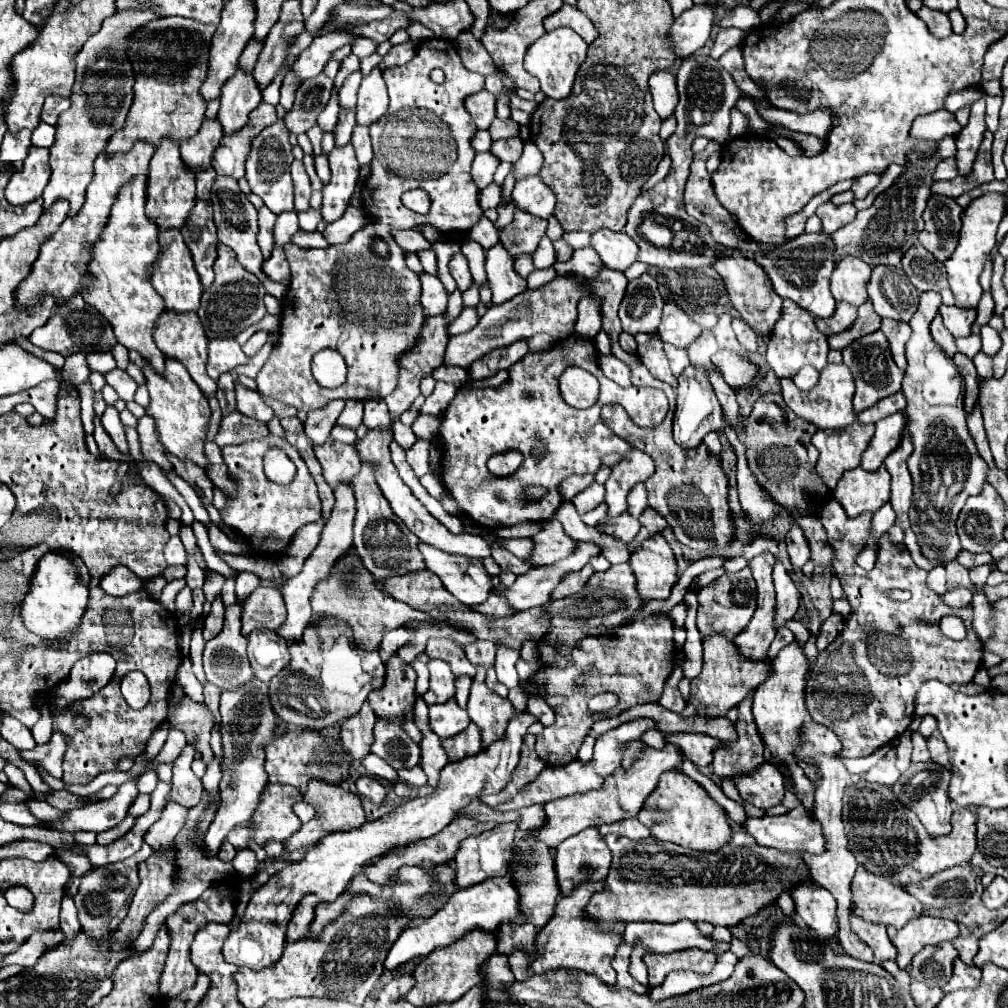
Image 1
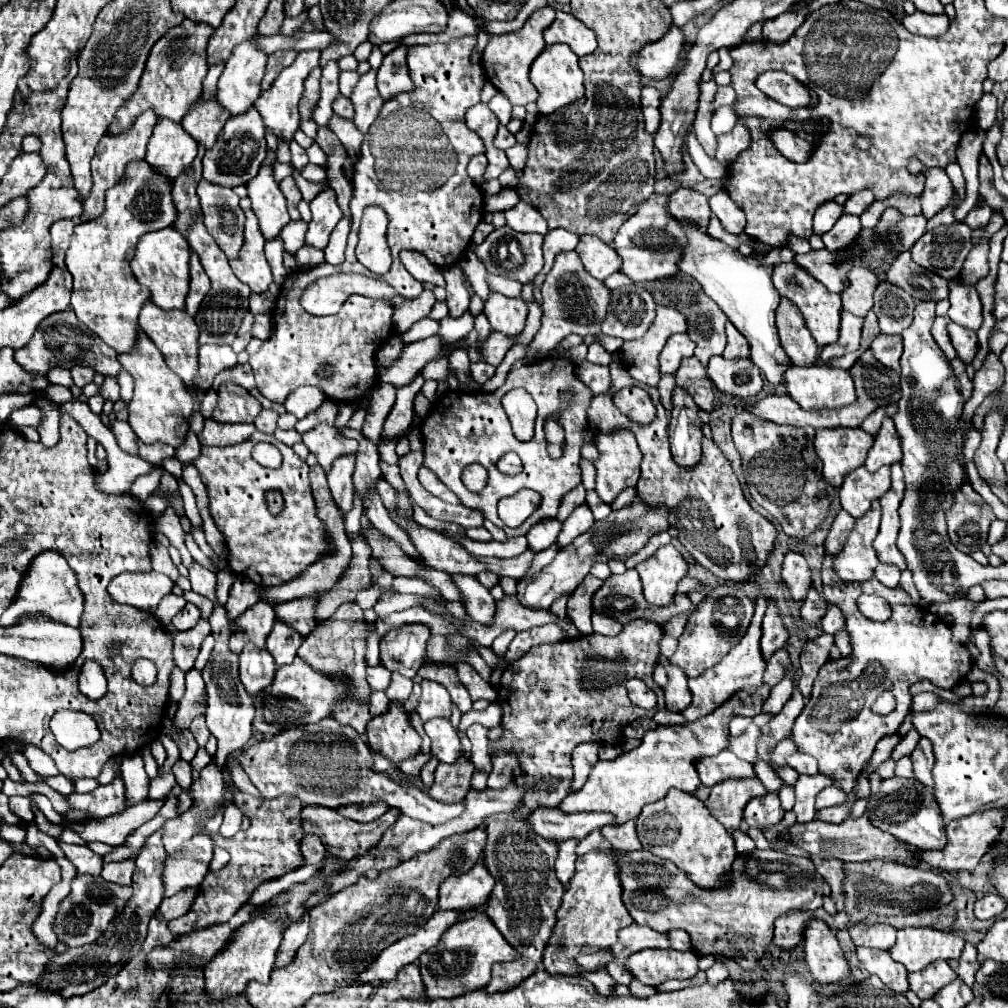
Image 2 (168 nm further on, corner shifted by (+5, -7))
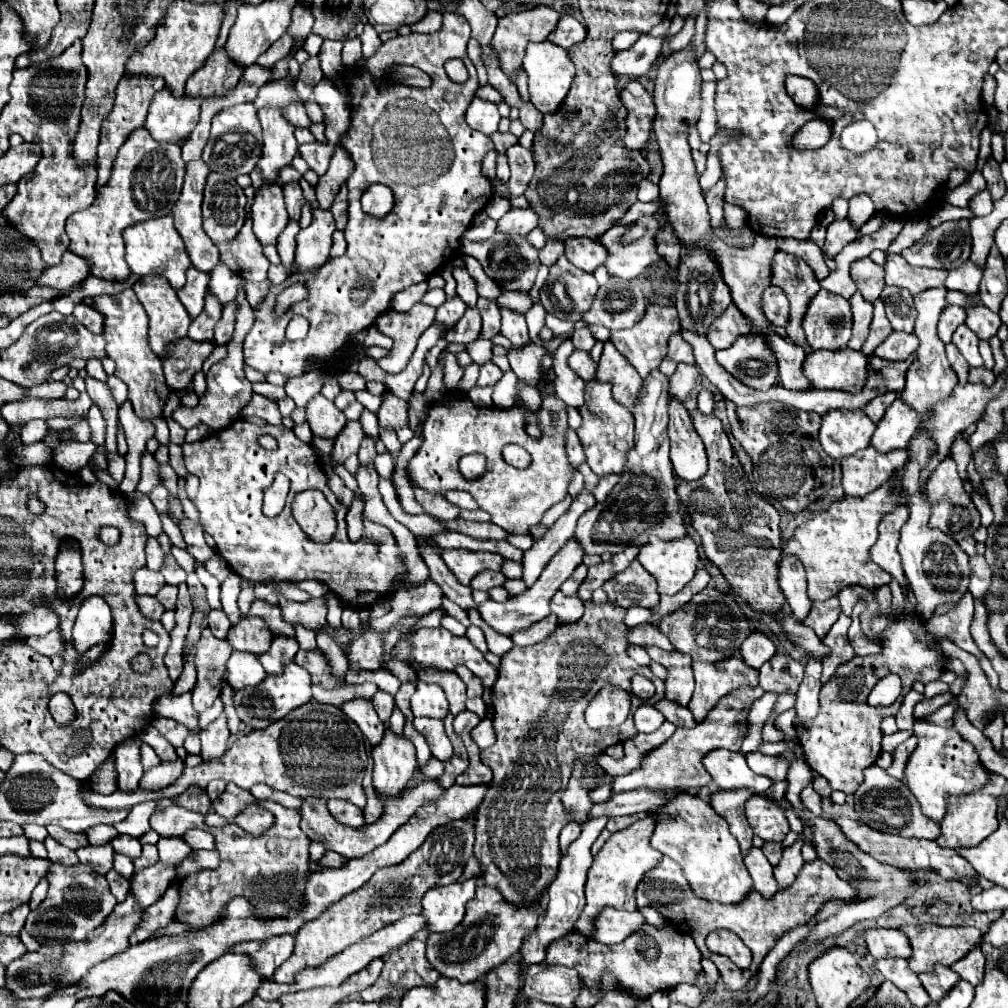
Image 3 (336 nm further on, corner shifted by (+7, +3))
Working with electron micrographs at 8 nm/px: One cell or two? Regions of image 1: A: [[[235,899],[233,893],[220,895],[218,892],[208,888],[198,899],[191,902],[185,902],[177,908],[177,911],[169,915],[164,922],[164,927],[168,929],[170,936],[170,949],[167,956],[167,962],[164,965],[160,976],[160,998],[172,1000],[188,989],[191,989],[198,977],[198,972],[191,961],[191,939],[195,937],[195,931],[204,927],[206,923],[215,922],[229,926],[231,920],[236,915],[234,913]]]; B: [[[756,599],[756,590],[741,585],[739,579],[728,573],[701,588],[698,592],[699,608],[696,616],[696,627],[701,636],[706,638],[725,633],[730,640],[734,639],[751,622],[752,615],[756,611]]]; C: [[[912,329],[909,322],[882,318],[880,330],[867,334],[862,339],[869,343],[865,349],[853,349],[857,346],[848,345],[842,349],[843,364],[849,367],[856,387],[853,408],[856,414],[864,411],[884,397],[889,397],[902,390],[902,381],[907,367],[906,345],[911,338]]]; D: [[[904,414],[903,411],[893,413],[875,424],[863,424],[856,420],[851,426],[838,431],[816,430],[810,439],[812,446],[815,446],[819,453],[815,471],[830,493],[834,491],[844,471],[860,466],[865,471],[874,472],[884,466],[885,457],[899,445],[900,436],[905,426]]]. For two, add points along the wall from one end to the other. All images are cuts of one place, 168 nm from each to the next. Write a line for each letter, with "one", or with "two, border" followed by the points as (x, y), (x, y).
A: one
B: one
C: two, border (880, 329), (888, 343), (890, 355), (894, 362), (903, 370)
D: two, border (874, 424), (875, 429), (872, 437), (860, 454), (860, 465)

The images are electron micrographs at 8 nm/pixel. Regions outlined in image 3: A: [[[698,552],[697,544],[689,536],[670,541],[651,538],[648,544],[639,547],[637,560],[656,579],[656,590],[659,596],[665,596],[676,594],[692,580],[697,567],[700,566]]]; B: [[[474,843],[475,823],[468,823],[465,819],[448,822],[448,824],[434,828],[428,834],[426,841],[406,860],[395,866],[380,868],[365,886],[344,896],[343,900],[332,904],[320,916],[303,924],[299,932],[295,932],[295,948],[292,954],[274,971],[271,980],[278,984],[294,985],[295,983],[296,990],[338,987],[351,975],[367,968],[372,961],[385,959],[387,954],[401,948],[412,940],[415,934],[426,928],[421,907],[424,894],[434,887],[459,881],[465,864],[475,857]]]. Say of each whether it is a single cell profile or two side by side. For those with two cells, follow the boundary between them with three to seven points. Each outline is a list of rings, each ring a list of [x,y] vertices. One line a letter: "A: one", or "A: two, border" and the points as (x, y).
A: one
B: two, border (421, 915), (404, 915), (348, 945), (317, 967), (304, 968), (296, 975), (295, 983)

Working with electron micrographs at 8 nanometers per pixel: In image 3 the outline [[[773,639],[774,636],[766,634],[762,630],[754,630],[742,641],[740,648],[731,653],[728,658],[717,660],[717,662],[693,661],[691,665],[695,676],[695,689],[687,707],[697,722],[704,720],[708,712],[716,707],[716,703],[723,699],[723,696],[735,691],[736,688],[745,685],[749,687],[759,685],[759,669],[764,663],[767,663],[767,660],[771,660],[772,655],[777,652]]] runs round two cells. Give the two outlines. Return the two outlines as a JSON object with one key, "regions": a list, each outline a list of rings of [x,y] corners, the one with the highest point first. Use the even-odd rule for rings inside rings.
{"regions":[[[[762,630],[751,631],[739,648],[741,659],[744,659],[748,667],[760,669],[777,652],[773,639],[774,636],[766,634]]],[[[740,649],[731,653],[731,656],[724,658],[724,660],[717,660],[717,662],[695,660],[691,665],[693,675],[695,676],[695,689],[687,707],[697,722],[704,720],[708,712],[716,707],[716,703],[720,699],[723,699],[723,696],[735,691],[736,688],[744,687],[745,685],[749,687],[759,685],[759,669],[753,669],[752,667],[748,667],[748,664],[745,664],[744,659],[741,659]]]]}

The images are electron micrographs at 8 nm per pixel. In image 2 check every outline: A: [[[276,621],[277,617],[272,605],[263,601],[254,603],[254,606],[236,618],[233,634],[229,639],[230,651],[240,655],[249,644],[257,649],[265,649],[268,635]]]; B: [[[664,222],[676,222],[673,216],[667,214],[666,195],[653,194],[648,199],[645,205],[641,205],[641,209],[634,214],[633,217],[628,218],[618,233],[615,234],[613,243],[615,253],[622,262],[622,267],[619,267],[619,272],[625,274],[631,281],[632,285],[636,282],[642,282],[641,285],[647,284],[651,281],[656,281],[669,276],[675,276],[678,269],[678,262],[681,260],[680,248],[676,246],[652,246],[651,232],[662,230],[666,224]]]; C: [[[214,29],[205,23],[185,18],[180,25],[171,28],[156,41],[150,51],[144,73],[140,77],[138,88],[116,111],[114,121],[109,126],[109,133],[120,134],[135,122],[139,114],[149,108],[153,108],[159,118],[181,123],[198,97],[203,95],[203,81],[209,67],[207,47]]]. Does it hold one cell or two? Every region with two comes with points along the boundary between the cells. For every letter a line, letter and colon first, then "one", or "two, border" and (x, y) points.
A: one
B: one
C: one

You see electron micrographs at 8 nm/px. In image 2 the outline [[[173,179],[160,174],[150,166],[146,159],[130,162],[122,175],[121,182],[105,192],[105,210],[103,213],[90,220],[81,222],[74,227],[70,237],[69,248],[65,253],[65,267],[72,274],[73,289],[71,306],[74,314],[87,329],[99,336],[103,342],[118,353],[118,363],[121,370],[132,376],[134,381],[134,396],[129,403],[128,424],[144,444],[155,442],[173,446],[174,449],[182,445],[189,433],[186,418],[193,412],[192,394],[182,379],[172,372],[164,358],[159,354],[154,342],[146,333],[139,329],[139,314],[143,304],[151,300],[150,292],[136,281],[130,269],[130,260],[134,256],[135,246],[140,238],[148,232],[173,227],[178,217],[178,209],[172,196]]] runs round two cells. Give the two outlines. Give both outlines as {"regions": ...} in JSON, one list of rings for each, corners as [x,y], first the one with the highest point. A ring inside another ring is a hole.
{"regions":[[[[146,159],[130,162],[121,182],[105,192],[103,213],[94,220],[77,224],[70,237],[65,267],[73,278],[71,306],[74,314],[117,353],[130,351],[134,346],[140,310],[151,300],[149,290],[136,281],[130,260],[142,236],[173,227],[178,209],[172,187],[173,179],[157,172]]],[[[139,329],[136,342],[130,351],[118,353],[118,363],[121,370],[132,376],[134,381],[134,396],[129,403],[128,424],[144,444],[155,442],[173,446],[174,449],[182,445],[189,433],[186,418],[193,412],[192,394],[182,379],[172,372],[164,358],[159,354],[154,342],[146,333]]]]}

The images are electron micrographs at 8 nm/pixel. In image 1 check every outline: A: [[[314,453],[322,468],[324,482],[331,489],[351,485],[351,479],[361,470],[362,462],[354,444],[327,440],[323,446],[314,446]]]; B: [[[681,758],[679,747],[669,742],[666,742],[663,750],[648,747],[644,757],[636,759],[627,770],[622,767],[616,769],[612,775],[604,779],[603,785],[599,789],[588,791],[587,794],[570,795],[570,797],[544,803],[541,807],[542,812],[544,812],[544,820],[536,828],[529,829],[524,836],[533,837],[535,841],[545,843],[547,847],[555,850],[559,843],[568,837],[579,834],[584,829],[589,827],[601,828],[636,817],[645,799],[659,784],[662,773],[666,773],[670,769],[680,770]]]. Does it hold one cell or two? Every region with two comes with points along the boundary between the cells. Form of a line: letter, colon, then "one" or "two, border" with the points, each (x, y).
A: one
B: one

